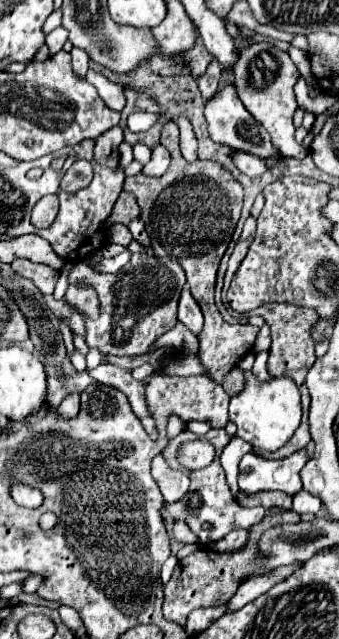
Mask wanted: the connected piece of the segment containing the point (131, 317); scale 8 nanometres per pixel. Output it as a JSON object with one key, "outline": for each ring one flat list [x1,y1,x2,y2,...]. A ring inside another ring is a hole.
{"outline":[[141,251,141,253,133,253,129,263,119,273,113,273,113,275,95,273,87,265,87,261,77,261,69,271,69,283,85,283,93,287,99,295,99,317,97,319,85,317,89,347,97,347,105,355,143,355,159,335,163,335,177,323,177,301,185,285,185,273,179,263,161,261]]}

